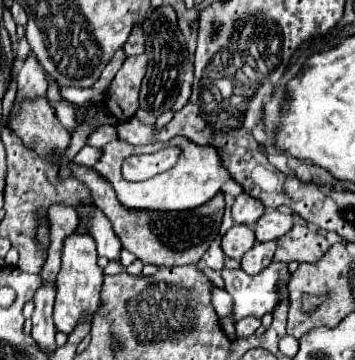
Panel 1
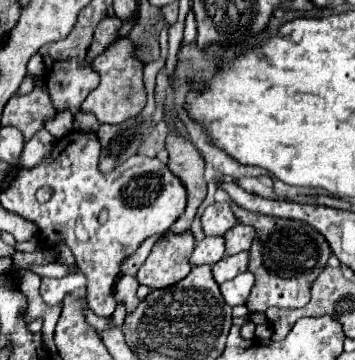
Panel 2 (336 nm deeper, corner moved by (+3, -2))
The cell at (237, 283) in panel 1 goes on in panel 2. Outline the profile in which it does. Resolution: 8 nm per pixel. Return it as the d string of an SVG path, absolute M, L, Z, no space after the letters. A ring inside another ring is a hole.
M244 272L240 276L236 276L236 280L228 280L222 284L222 296L226 300L228 306L238 306L238 304L246 304L250 290L254 284L254 276L252 272Z

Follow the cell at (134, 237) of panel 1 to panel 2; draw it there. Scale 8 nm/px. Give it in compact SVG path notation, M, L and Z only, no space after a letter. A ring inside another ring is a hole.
M192 232L182 234L164 234L152 248L148 260L138 270L140 284L146 284L150 290L166 288L188 276L192 270L190 256L196 240Z

